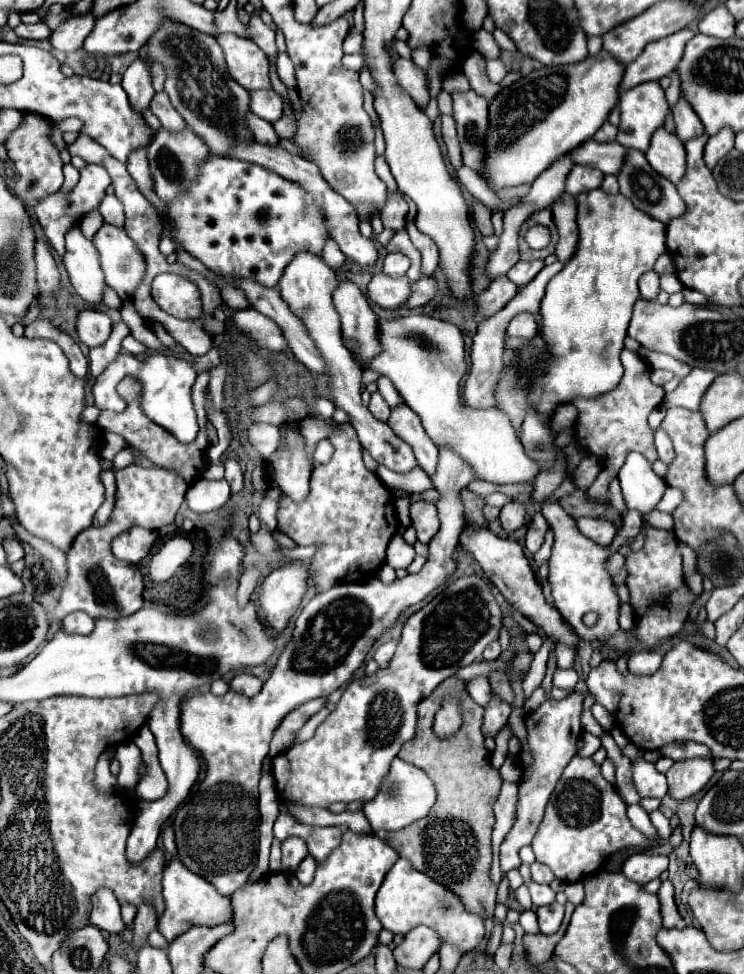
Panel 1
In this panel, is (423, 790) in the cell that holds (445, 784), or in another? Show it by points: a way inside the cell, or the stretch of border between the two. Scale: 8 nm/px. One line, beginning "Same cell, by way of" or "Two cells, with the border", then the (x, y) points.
Two cells, with the border (407, 826), (429, 815), (430, 809), (436, 803), (437, 793), (434, 782), (425, 771), (400, 759)

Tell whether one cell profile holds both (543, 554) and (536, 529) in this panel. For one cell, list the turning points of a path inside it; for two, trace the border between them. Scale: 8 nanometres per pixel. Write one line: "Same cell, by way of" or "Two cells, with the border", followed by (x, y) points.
Two cells, with the border (532, 555), (540, 550), (544, 542), (544, 537), (546, 536), (547, 530), (549, 528)

